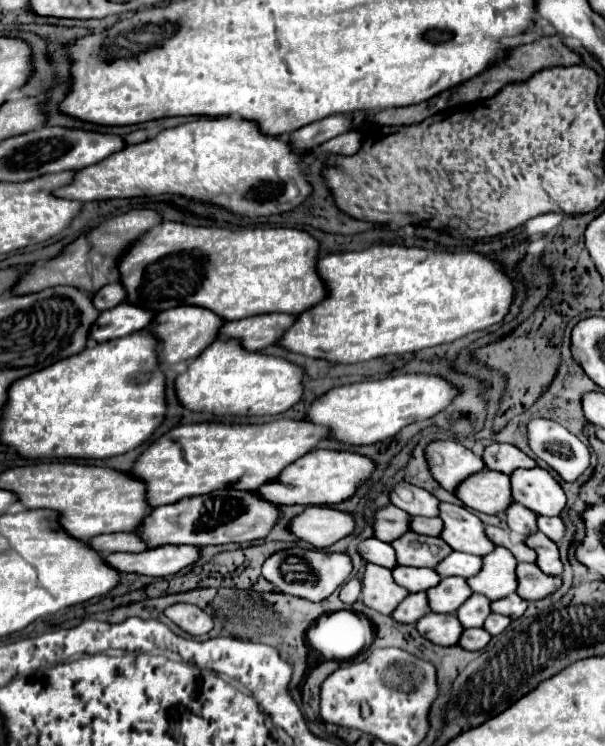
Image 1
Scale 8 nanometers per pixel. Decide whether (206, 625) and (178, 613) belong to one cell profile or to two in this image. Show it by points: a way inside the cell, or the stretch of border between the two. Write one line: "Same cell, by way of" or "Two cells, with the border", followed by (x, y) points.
Same cell, by way of (205, 627)

